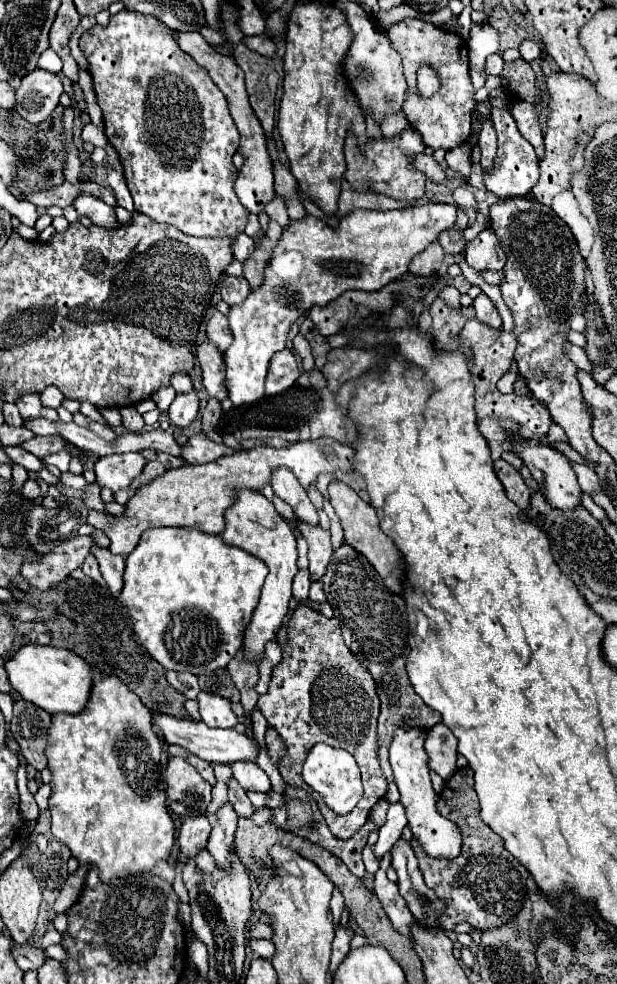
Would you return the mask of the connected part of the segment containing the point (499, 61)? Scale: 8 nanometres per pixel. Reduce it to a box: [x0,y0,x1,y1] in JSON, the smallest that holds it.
[485,53,503,76]

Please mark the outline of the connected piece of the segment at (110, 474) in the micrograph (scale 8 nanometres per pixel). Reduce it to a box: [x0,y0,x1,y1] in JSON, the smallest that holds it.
[95,452,145,494]

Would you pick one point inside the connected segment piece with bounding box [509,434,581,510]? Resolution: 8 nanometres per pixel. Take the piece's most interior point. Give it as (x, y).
(553, 472)

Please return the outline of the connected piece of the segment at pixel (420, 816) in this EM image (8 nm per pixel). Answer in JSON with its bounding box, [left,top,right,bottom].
[389,728,461,860]

